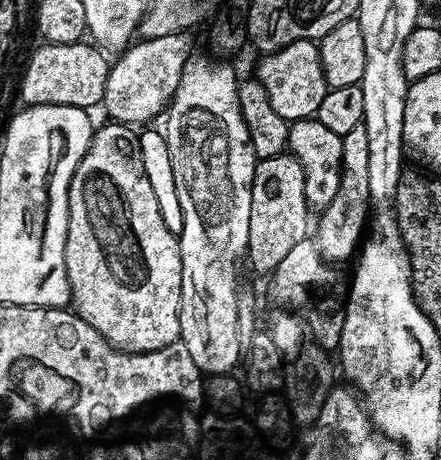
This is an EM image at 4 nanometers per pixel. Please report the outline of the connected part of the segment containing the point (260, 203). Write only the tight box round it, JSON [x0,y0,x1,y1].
[247,153,311,276]

